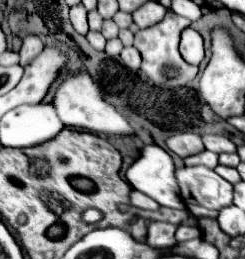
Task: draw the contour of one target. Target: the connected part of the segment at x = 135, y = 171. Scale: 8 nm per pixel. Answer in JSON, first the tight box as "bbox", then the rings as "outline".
{"bbox":[127,144,186,210],"outline":[[[157,144],[145,146],[141,156],[127,168],[127,182],[154,199],[160,206],[182,210],[186,208],[179,196],[175,166],[171,156]]]}

